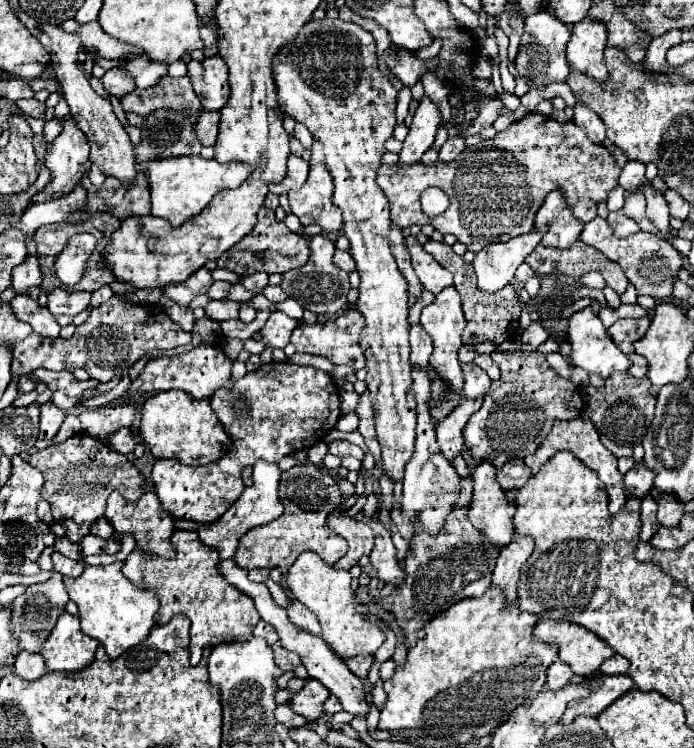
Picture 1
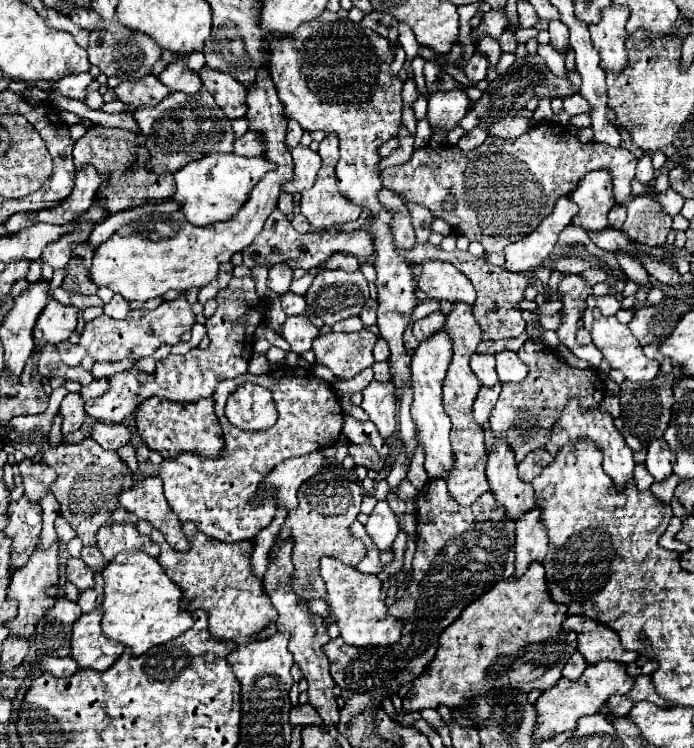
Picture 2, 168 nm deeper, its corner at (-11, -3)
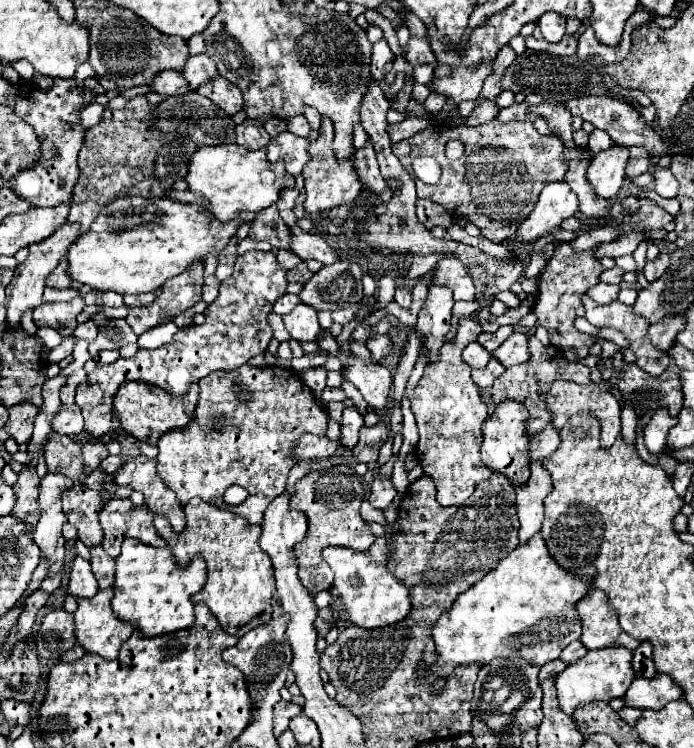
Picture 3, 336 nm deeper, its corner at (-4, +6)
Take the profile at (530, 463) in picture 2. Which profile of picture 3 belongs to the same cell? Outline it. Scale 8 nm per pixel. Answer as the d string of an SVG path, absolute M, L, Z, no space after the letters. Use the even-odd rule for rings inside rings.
M548 424L544 430L532 436L530 440L530 460L544 460L560 444L560 430L554 424Z

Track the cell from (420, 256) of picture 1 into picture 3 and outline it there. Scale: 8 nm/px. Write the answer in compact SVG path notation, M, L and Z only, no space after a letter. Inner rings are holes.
M444 258L434 270L434 282L452 288L454 300L476 300L476 288L468 274L468 268L460 260Z

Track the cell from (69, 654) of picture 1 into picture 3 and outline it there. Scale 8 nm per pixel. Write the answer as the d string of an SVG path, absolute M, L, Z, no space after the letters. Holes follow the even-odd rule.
M114 588L100 590L92 600L78 600L78 610L74 612L74 622L76 622L76 638L78 644L92 654L98 654L106 660L114 660L122 648L122 644L130 638L134 632L134 624L128 624L120 620L110 606L110 600L114 596Z

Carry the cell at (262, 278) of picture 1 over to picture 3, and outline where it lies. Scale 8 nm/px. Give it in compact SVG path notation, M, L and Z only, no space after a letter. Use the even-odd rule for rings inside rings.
M280 250L280 252L278 252L278 264L280 264L282 268L290 270L290 268L294 268L298 262L300 262L300 258L298 258L292 250Z

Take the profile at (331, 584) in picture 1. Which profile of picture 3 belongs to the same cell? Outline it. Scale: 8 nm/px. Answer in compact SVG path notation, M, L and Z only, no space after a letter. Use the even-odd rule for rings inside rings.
M328 546L322 552L322 556L330 564L336 576L334 588L340 592L340 600L344 602L352 624L360 628L380 628L380 626L396 624L410 614L412 610L410 590L388 568L376 566L368 556L368 552L354 552L352 548Z

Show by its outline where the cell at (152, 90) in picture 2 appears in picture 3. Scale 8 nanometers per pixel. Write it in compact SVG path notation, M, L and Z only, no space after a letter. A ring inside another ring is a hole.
M168 70L168 72L162 72L160 76L156 76L156 80L152 80L150 88L152 88L152 92L158 92L162 96L174 96L174 94L178 96L178 94L190 92L188 82L176 70Z

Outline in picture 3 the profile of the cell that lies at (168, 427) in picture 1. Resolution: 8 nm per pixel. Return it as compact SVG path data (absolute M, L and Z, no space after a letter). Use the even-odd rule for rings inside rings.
M130 380L118 388L112 410L128 434L132 434L140 442L148 442L148 444L156 446L164 432L168 432L172 428L180 428L192 420L196 400L198 400L198 384L192 384L184 396L172 396L152 384Z

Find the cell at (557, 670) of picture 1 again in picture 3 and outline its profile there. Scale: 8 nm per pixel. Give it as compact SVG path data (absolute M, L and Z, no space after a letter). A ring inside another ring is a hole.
M574 640L572 644L568 644L568 646L562 650L560 660L562 660L562 662L566 662L566 664L572 664L572 662L576 662L576 660L584 658L584 656L586 656L586 652L588 652L588 650L582 646L582 642L580 642L580 640Z

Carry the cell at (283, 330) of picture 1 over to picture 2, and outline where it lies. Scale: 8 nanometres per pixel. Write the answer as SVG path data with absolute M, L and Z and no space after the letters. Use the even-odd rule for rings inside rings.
M305 315L287 317L283 323L283 339L289 343L291 351L301 355L311 349L311 341L319 335L319 329L311 325L311 321Z

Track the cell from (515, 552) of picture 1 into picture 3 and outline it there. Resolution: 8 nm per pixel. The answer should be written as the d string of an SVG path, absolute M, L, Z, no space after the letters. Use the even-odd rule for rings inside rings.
M542 460L530 464L532 474L526 484L516 486L516 508L520 518L520 542L528 542L540 528L544 520L544 498L552 492L552 478L542 466Z

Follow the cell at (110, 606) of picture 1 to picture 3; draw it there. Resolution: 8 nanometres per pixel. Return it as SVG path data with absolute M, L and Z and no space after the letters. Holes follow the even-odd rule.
M134 538L124 540L122 554L116 558L116 580L114 580L114 612L134 624L144 636L152 638L166 632L176 632L194 626L194 604L192 596L206 584L206 562L200 554L186 566L174 560L170 548L146 546Z

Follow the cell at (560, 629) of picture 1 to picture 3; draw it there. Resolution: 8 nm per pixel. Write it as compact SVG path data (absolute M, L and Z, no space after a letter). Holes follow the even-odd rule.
M594 588L580 604L578 604L578 614L582 618L582 644L588 650L598 650L598 648L608 648L610 644L622 644L624 648L638 648L638 640L630 638L618 624L618 614L610 606L608 596Z

